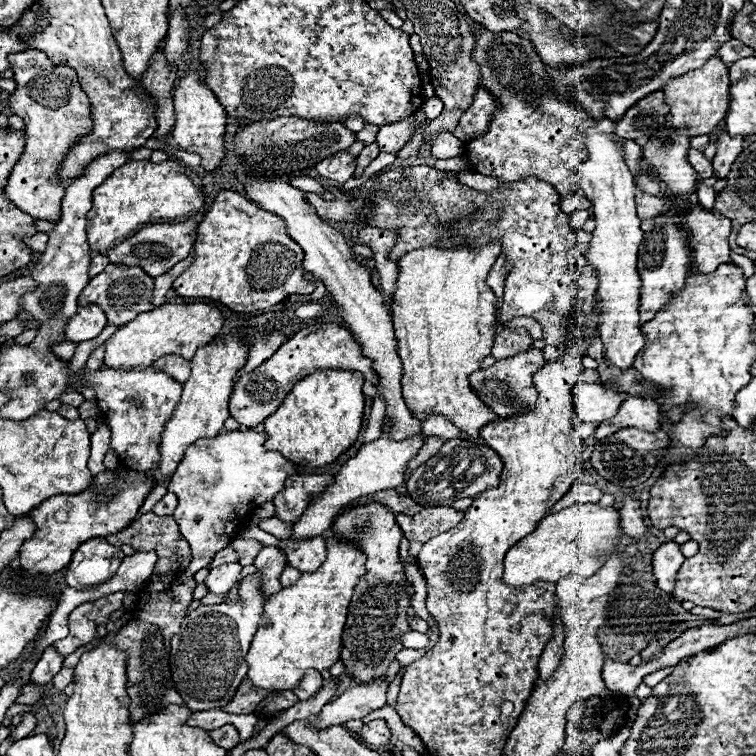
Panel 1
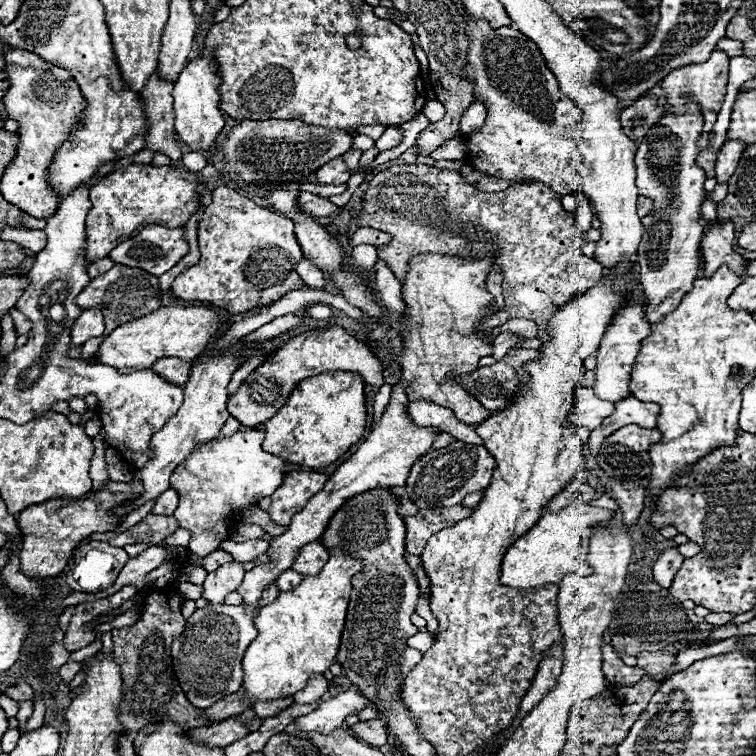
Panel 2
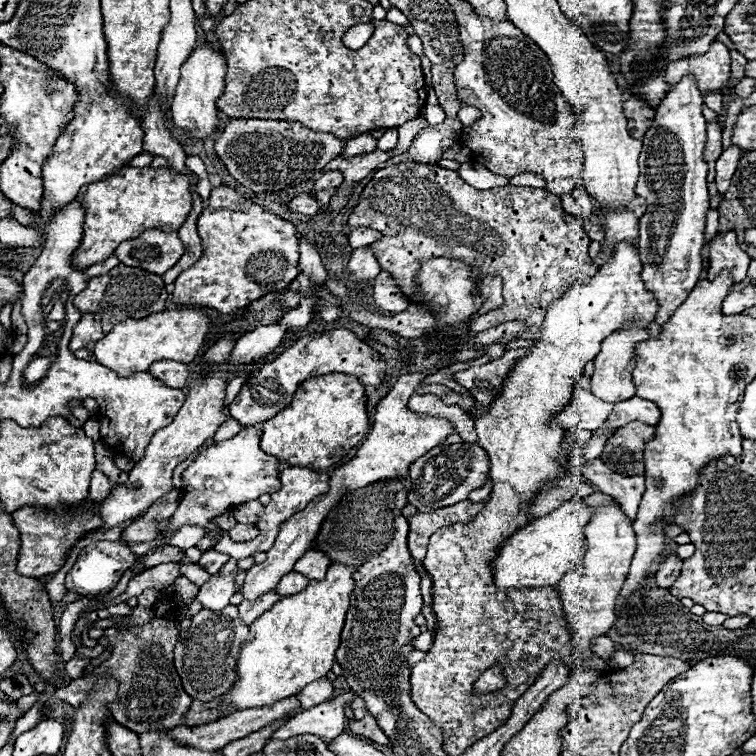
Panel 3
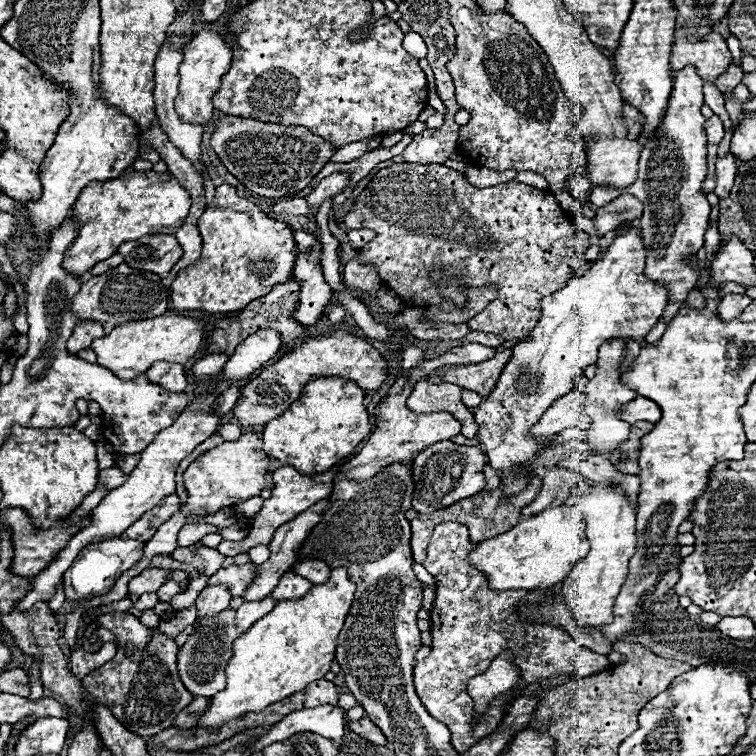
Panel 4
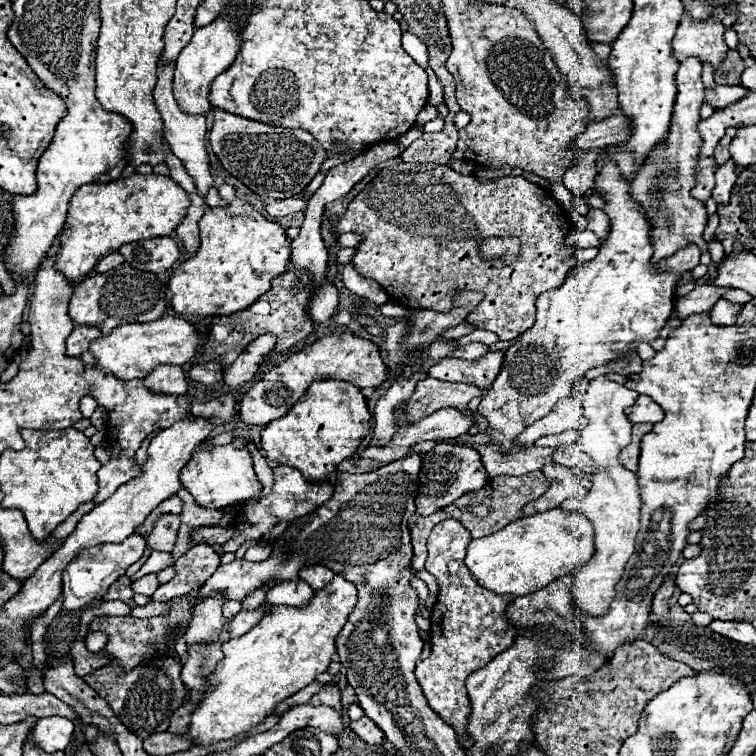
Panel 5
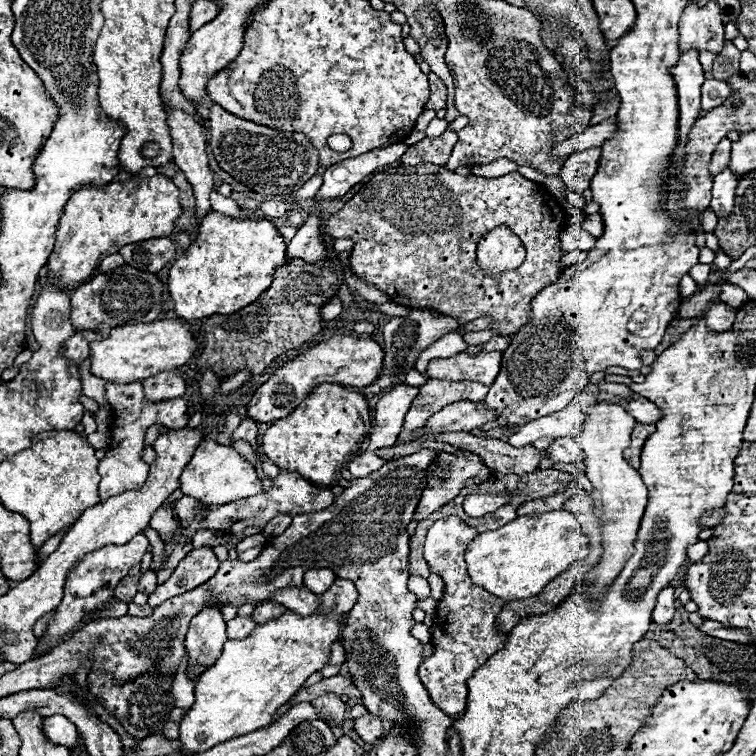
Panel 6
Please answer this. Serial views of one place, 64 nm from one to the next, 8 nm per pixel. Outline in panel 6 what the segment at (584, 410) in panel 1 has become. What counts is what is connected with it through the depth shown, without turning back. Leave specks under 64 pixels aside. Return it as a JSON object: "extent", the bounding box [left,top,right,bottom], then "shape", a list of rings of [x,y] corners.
{"extent":[508,402,584,448],"shape":[[[570,402],[564,410],[558,410],[554,414],[548,414],[524,424],[516,434],[508,438],[508,444],[522,448],[544,436],[550,436],[550,438],[578,436],[582,428],[584,428],[584,412],[574,402]]]}

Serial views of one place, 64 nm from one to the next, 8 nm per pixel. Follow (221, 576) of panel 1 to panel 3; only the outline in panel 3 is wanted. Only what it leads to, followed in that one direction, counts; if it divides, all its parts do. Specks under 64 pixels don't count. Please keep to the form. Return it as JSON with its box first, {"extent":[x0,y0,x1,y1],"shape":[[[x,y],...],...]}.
{"extent":[196,558,240,610],"shape":[[[230,558],[214,576],[210,576],[210,580],[200,588],[196,600],[202,602],[204,608],[208,610],[220,610],[222,606],[228,606],[230,596],[236,594],[236,582],[234,582],[234,574],[240,568],[236,566],[236,560]]]}

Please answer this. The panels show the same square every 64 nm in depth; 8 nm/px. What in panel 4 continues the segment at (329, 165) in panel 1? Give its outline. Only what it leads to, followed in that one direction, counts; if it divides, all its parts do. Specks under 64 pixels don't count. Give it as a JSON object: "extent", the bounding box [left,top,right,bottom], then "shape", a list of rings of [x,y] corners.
{"extent":[306,172,348,216],"shape":[[[334,172],[334,174],[322,178],[320,184],[316,184],[316,186],[312,188],[312,192],[308,194],[308,198],[306,198],[306,200],[310,202],[310,210],[312,210],[310,216],[314,216],[314,214],[318,212],[318,206],[320,206],[320,202],[322,202],[324,198],[332,198],[332,196],[338,194],[346,184],[348,184],[348,176],[342,174],[342,172]]]}

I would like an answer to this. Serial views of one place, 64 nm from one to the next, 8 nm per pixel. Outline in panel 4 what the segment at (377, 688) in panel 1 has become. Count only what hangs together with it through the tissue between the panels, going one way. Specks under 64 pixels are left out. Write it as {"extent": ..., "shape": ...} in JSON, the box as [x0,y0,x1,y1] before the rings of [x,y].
{"extent":[248,704,342,754],"shape":[[[322,704],[316,708],[302,708],[298,712],[284,716],[284,720],[274,724],[268,734],[264,734],[256,744],[252,744],[252,750],[248,754],[260,752],[262,748],[266,748],[266,744],[286,740],[298,732],[314,732],[314,734],[320,734],[324,738],[338,742],[342,738],[342,710],[340,710],[340,706]]]}

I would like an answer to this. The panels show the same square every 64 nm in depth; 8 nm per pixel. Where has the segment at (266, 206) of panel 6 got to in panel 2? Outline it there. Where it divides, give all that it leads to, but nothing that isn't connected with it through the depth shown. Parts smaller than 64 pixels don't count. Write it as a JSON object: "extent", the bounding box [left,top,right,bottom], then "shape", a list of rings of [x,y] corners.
{"extent":[300,192,340,216],"shape":[[[300,192],[300,208],[312,216],[332,216],[340,210],[340,206],[334,206],[330,200],[322,196],[314,196],[310,192]]]}

